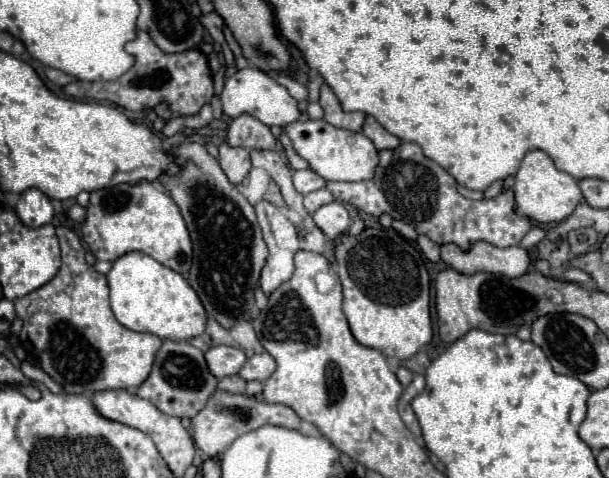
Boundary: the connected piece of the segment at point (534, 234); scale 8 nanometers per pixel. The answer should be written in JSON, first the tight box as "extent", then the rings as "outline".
{"extent":[520,227,546,249],"outline":[[[534,227],[534,229],[530,229],[528,231],[528,235],[520,241],[520,247],[524,247],[524,249],[530,249],[530,247],[534,247],[538,241],[542,241],[546,237],[546,233],[542,231],[542,229],[538,229],[538,227]]]}

